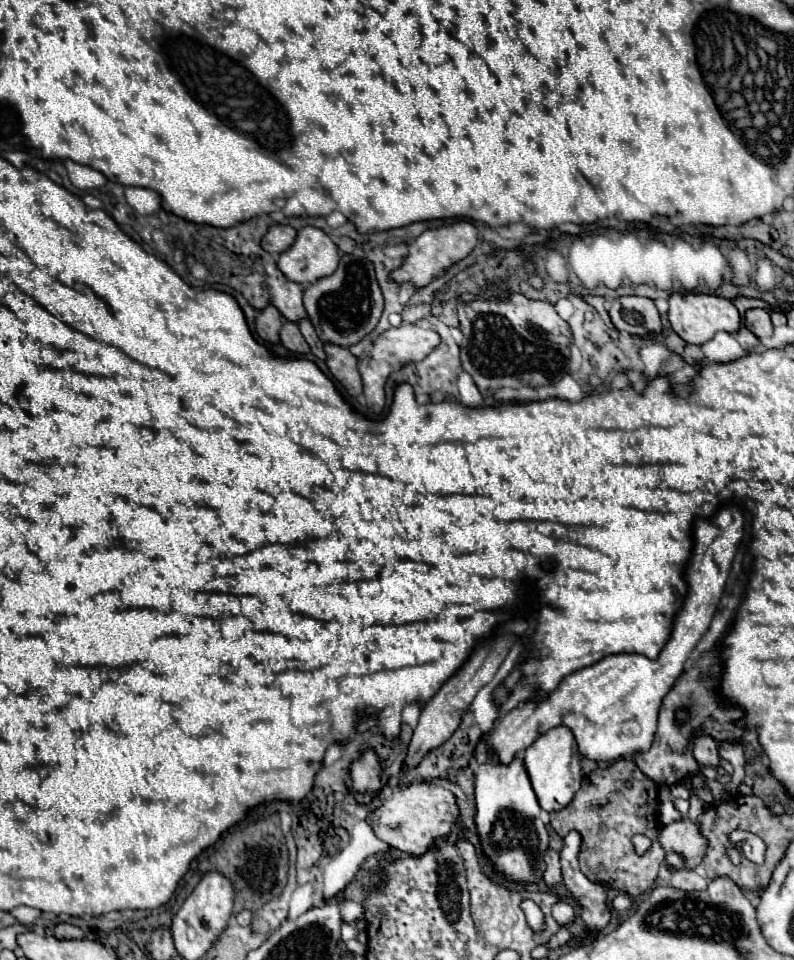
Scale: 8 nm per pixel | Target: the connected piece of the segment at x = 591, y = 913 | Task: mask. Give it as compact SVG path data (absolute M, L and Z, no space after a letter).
M569 831L565 835L565 843L561 849L561 871L563 871L563 883L571 891L571 895L581 903L581 917L583 921L595 929L605 927L611 919L611 907L607 903L607 893L603 885L597 885L589 881L581 869L579 869L579 839L581 837L577 831Z

